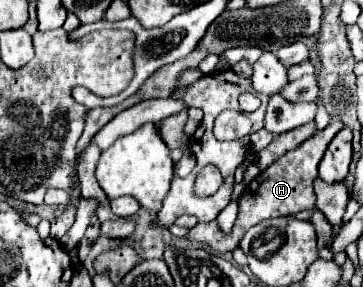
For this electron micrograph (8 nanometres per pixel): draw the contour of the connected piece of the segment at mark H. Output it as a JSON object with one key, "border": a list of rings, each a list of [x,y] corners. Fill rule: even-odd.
{"border":[[[331,121],[323,131],[315,133],[313,137],[309,137],[307,141],[303,141],[297,149],[285,153],[283,157],[279,157],[273,165],[269,165],[265,171],[261,171],[243,191],[243,195],[239,197],[239,213],[237,213],[237,221],[233,225],[233,229],[229,233],[219,229],[217,221],[209,221],[205,225],[197,223],[193,229],[189,229],[189,233],[185,235],[187,241],[195,241],[195,243],[203,243],[209,245],[213,251],[217,253],[225,253],[225,251],[233,251],[239,247],[241,237],[247,233],[247,229],[251,229],[253,225],[257,225],[263,219],[271,219],[275,215],[295,215],[299,211],[305,209],[313,209],[315,207],[315,193],[313,193],[313,183],[317,179],[317,165],[327,149],[327,145],[331,143],[331,139],[343,129],[343,121]]]}

